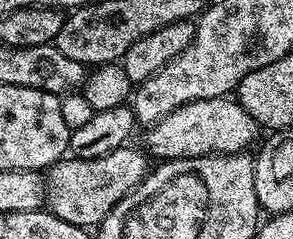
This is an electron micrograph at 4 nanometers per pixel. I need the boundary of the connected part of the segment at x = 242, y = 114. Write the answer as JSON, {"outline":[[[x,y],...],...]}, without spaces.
{"outline":[[[231,96],[215,97],[188,103],[170,111],[170,115],[163,117],[157,125],[151,126],[145,132],[148,134],[144,137],[145,146],[143,145],[143,148],[146,150],[147,156],[157,162],[173,161],[183,157],[211,157],[221,153],[243,153],[249,148],[247,145],[255,139],[256,132],[258,132],[258,126],[255,119],[240,106],[239,101]]]}

